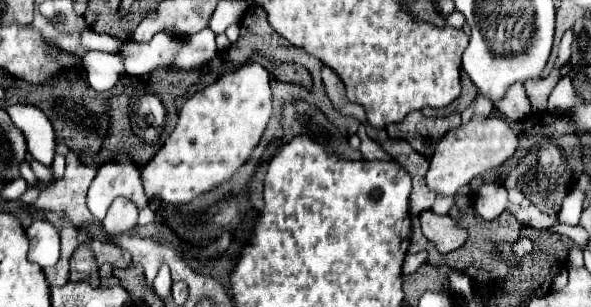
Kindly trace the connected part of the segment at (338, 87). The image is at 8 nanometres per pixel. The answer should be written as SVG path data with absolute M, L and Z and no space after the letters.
M323 66L323 84L325 84L327 94L329 94L329 98L331 98L331 102L333 102L333 106L335 106L337 112L347 114L347 116L355 116L355 118L359 118L359 120L365 124L365 112L363 112L363 106L353 104L353 102L347 100L343 82L341 82L339 76L337 76L331 68L327 68L327 66Z

